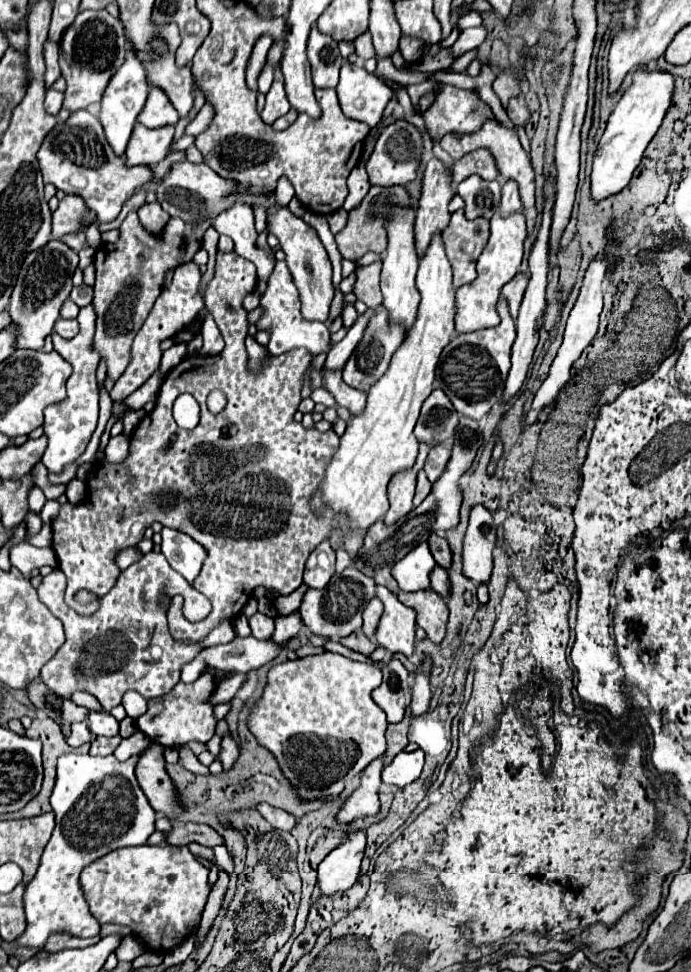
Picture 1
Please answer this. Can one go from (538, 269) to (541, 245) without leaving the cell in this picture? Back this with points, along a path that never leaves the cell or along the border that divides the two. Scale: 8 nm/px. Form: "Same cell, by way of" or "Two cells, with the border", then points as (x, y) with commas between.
Same cell, by way of (539, 257)

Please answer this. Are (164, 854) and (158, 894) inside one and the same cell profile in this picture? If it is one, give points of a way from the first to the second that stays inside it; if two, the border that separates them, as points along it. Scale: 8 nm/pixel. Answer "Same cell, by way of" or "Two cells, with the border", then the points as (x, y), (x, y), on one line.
Same cell, by way of (140, 873)

